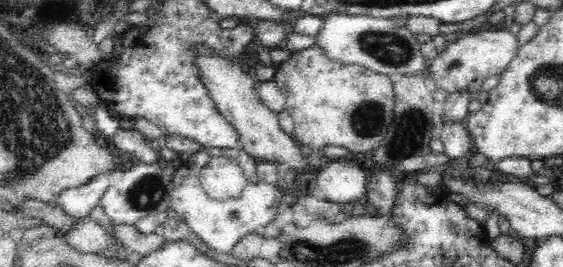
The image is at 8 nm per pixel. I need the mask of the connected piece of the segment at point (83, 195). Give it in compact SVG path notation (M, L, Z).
M99 174L91 181L75 188L63 189L56 203L69 218L80 219L90 214L99 205L100 198L109 186L112 174Z

